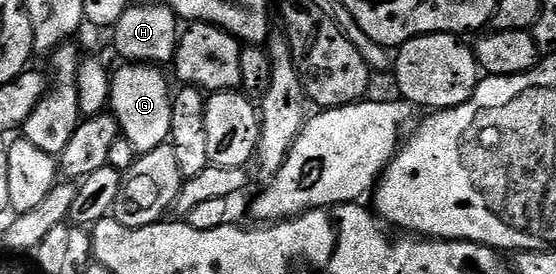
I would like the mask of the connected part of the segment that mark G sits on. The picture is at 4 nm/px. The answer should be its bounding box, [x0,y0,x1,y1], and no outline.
[110,62,173,153]

